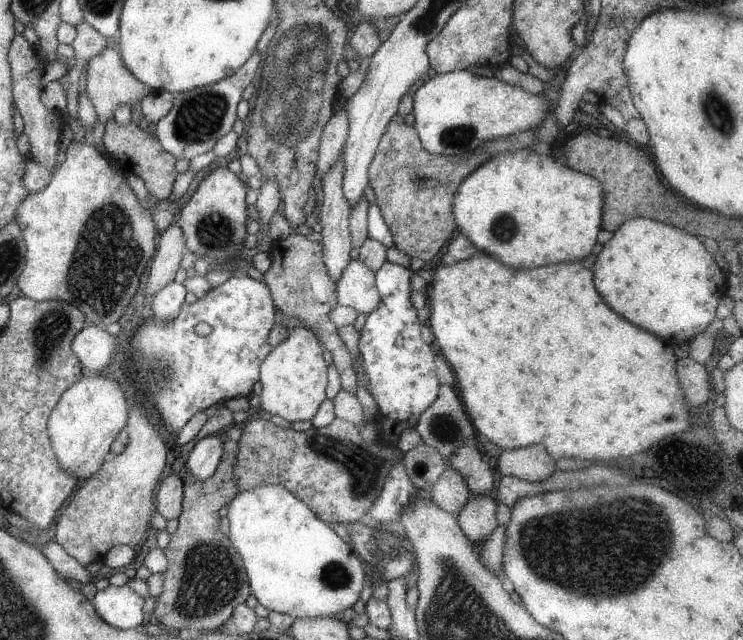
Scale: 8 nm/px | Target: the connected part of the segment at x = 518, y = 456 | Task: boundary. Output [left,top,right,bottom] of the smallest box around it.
[497,445,556,482]

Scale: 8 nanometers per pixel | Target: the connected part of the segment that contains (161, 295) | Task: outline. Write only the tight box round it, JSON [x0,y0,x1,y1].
[148,280,187,322]

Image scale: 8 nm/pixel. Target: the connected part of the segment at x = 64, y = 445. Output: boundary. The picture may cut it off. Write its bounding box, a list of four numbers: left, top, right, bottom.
[47,372,129,479]

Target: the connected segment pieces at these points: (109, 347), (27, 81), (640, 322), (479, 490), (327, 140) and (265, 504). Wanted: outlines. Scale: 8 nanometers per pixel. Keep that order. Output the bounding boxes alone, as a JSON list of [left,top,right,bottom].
[[70,323,117,372],[6,32,63,171],[592,217,726,343],[448,443,493,495],[312,108,348,189],[225,483,365,619]]

